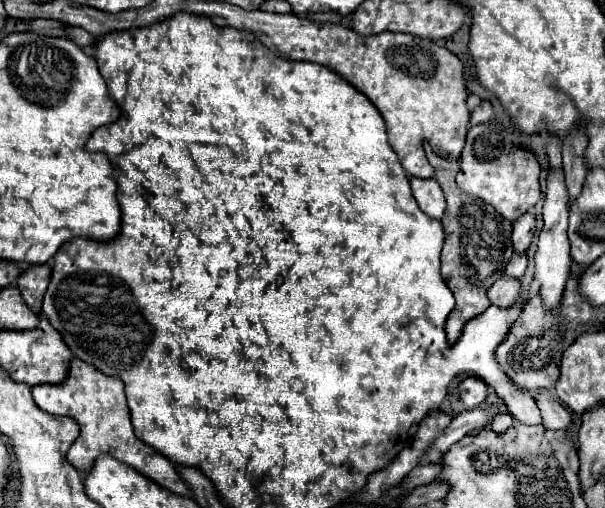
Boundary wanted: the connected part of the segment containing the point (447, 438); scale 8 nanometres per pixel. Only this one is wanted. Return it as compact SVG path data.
M486 402L486 404L480 404L478 408L460 412L452 420L452 426L448 426L448 430L444 434L440 434L440 438L436 438L436 442L432 444L432 450L428 450L428 454L424 454L424 458L428 458L430 462L438 462L444 450L448 450L454 442L458 442L466 434L486 428L496 414L500 414L500 408L492 402Z

